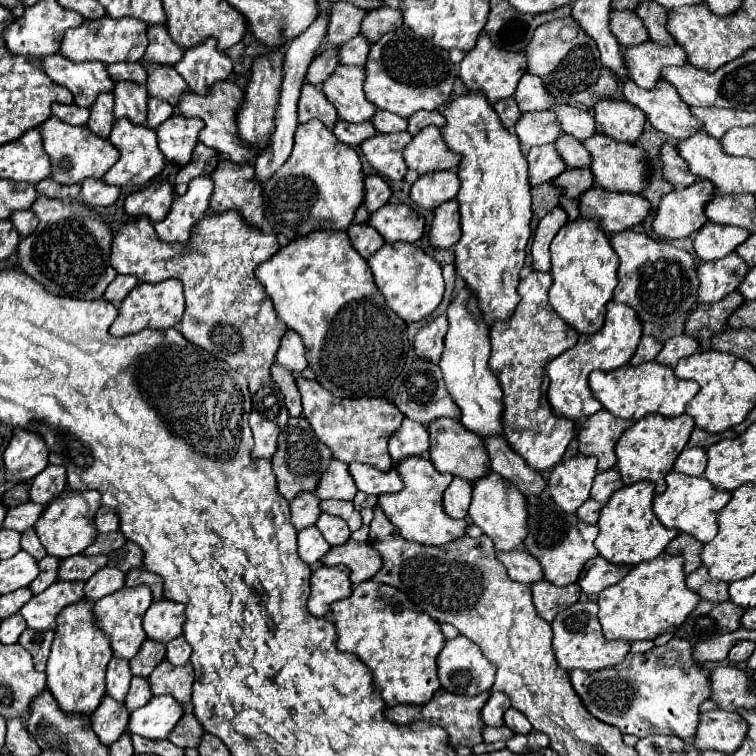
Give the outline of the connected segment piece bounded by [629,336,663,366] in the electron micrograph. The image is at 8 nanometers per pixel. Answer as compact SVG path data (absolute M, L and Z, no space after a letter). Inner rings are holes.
M643 336L639 346L637 346L637 350L635 350L635 354L633 354L633 358L629 360L629 364L631 366L639 366L643 362L655 360L655 356L661 352L661 348L663 348L663 344L659 340L655 340L651 336Z

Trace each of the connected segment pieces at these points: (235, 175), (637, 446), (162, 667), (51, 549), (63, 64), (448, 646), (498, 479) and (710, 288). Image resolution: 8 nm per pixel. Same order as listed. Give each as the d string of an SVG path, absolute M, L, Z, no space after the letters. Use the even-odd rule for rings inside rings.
M221 160L211 178L215 182L215 190L209 202L209 208L213 212L237 210L249 226L263 226L263 192L261 186L255 182L255 170L251 164Z
M647 414L645 418L637 420L617 442L617 470L621 472L623 484L635 484L641 480L649 480L655 484L655 494L665 492L665 474L673 468L675 458L685 448L689 434L695 422L683 414L677 418L663 418L661 414Z
M167 660L157 664L157 668L147 678L153 694L171 694L177 702L185 704L191 698L191 684L195 680L193 666L173 666Z
M65 488L65 492L61 492L61 496L57 496L57 500L51 500L45 506L43 514L39 516L39 520L33 528L35 528L41 544L45 546L47 554L57 556L57 558L67 558L67 556L79 554L93 542L97 530L113 532L119 528L119 518L113 512L109 512L109 508L99 508L99 498L101 498L101 494L97 490L77 492L77 490ZM95 526L97 526L97 530L95 530Z
M61 54L45 56L43 58L45 74L57 82L59 86L67 88L77 106L89 108L99 92L111 92L113 80L107 74L107 66L93 60L93 62L73 62Z
M467 636L447 640L437 656L441 688L453 694L475 696L495 682L495 666L481 654L479 646Z
M487 472L485 478L475 480L473 484L473 500L469 508L469 516L473 524L477 524L483 534L487 534L497 550L513 550L519 548L527 536L527 508L525 508L525 496L519 492L519 488L505 480L503 476L497 476L497 472Z
M731 252L725 258L703 262L697 268L699 276L699 302L717 302L725 294L735 292L739 282L745 278L749 266L735 254Z

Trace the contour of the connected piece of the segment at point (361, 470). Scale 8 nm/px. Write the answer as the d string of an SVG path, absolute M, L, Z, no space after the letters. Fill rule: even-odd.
M353 462L349 464L349 474L353 476L357 488L367 494L385 494L385 492L397 492L403 488L403 482L395 470L381 472L369 464Z

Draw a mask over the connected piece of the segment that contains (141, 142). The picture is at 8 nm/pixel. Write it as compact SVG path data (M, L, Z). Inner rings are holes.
M125 118L115 120L113 130L109 140L119 148L119 160L107 170L107 174L103 176L105 184L115 184L115 186L143 186L149 180L153 180L163 168L165 168L165 156L159 152L157 148L157 136L151 128L147 126L139 126L139 124L131 124Z

